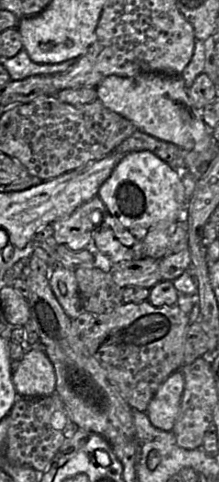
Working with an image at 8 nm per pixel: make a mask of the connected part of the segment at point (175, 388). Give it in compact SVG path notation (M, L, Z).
M181 370L171 373L159 386L145 411L155 428L166 432L173 429L183 390L184 376Z

